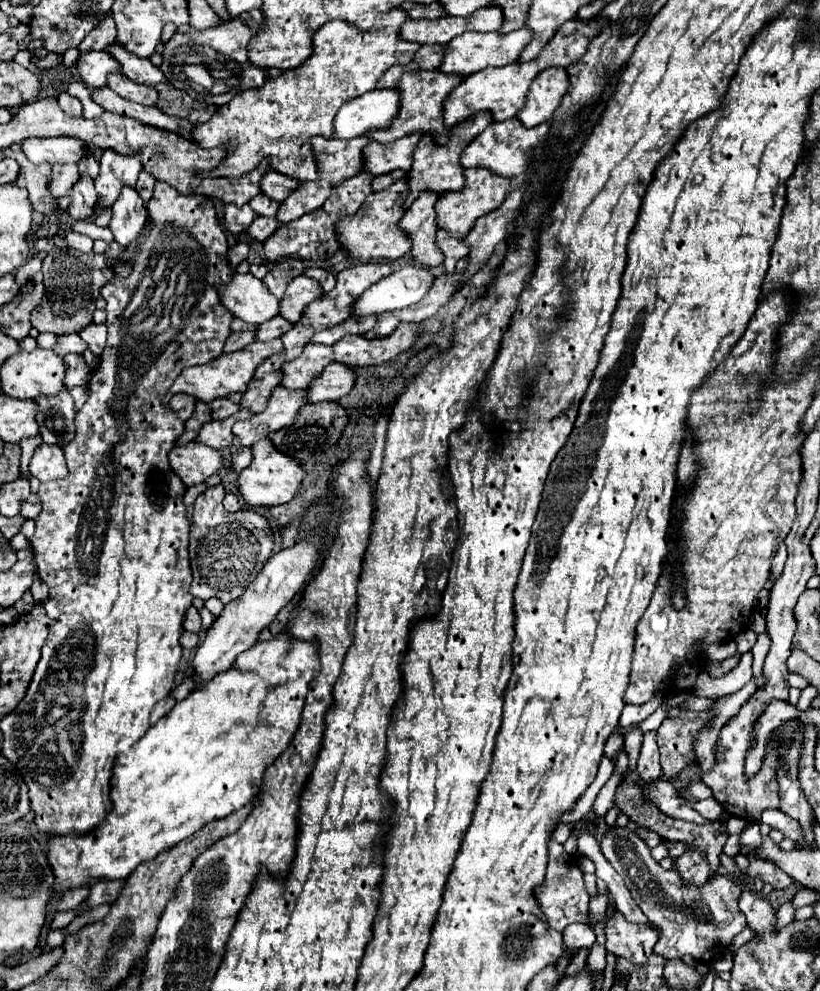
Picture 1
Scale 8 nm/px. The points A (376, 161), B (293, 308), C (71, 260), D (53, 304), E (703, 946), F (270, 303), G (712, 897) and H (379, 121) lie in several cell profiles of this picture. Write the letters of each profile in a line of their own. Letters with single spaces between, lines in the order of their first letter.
A
B
C D
E G
F
H

